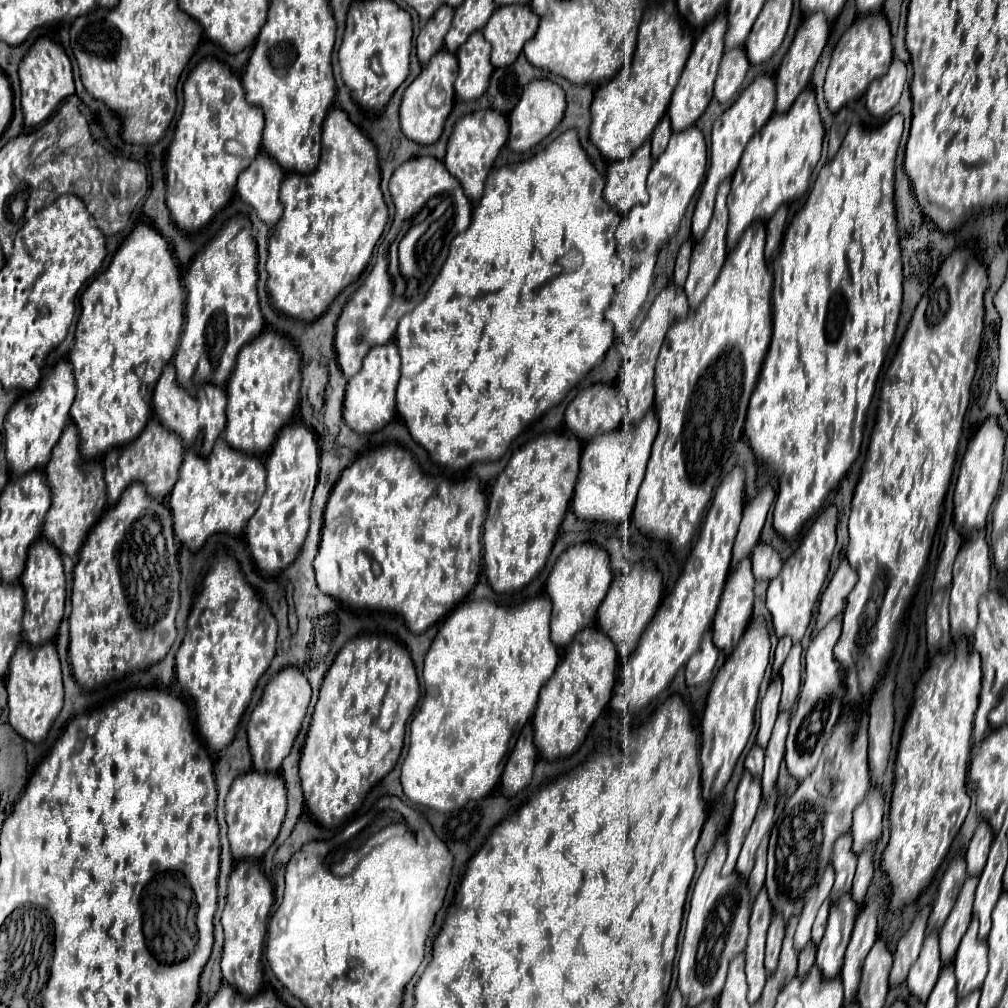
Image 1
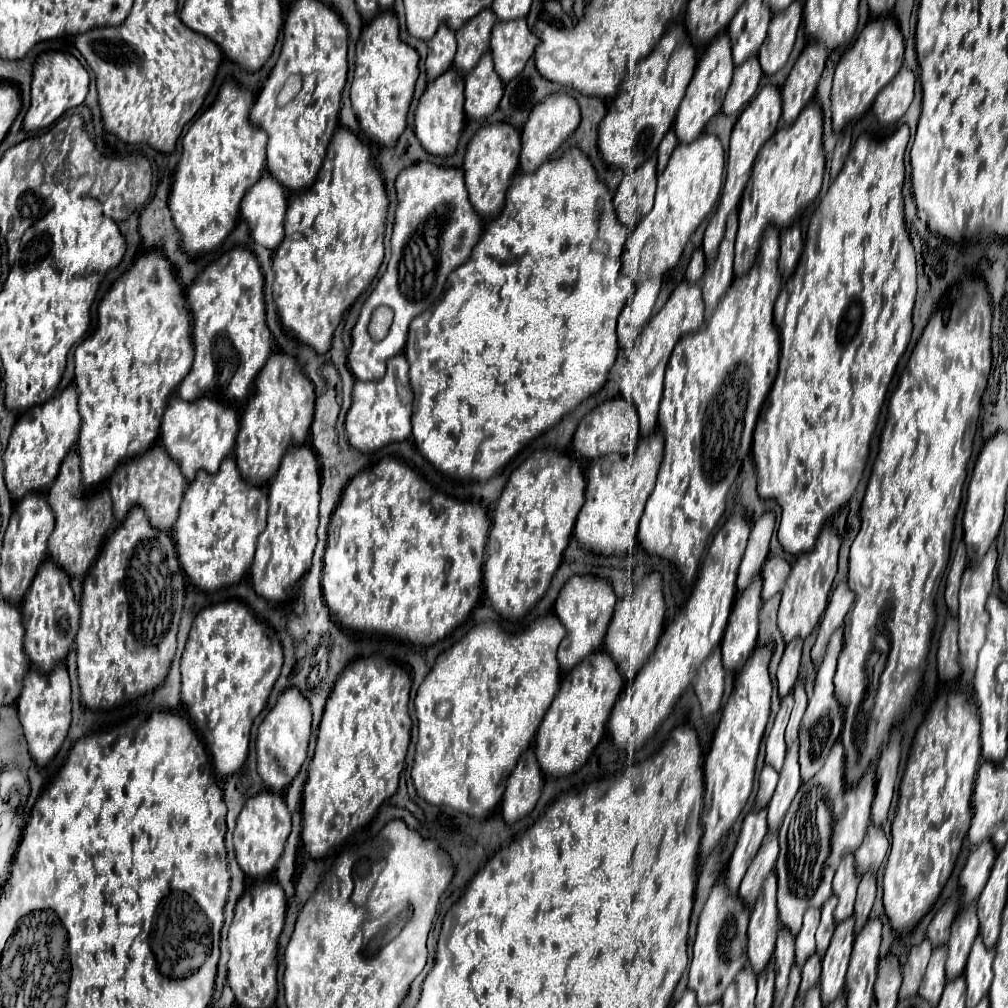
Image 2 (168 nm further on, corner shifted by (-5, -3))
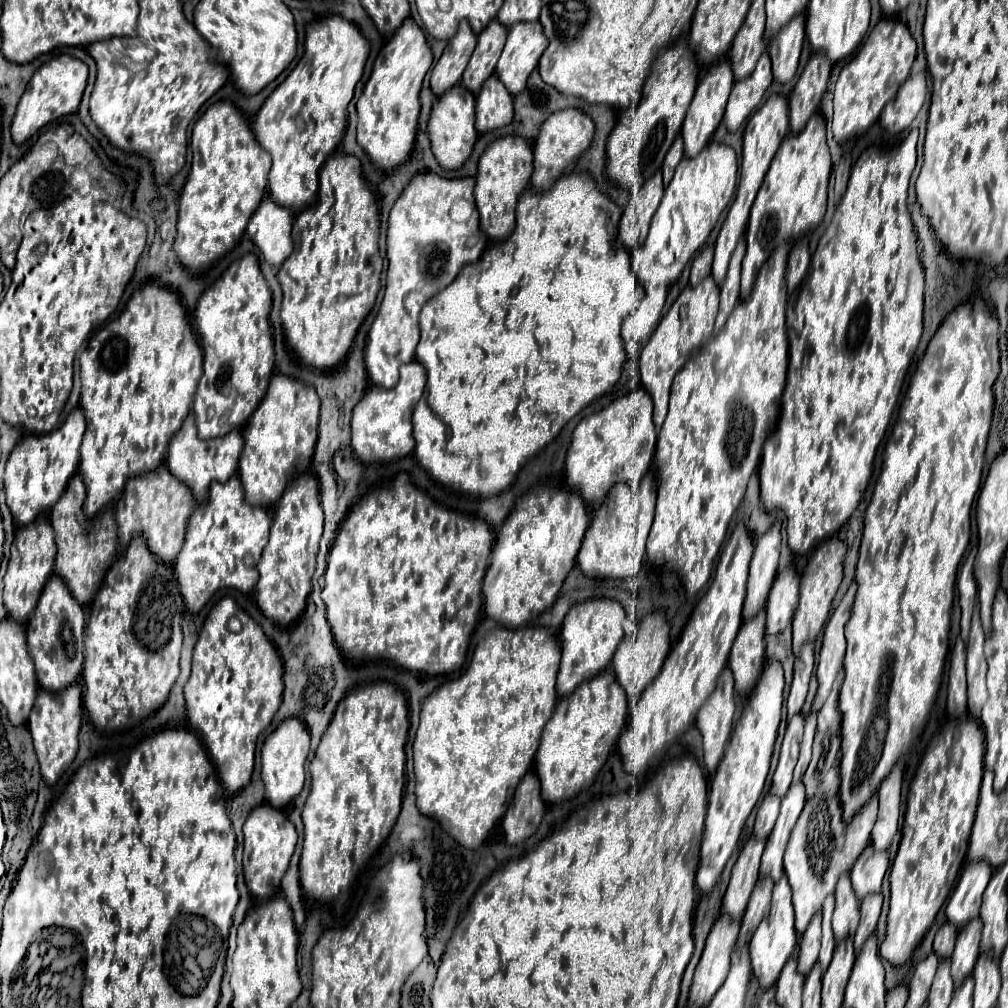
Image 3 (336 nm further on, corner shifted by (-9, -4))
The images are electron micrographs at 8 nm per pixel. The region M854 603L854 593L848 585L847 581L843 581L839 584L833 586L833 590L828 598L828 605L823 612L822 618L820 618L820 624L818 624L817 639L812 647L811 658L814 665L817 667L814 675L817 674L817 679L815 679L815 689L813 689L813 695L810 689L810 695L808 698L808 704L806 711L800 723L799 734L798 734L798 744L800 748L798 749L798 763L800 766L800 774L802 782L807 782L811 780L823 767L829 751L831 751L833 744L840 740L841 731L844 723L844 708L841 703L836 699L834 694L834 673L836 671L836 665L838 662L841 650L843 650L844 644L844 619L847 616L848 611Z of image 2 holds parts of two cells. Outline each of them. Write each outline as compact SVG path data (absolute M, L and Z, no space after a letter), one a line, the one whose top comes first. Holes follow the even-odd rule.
M847 581L833 586L828 605L818 624L817 639L812 647L811 658L816 667L822 663L831 635L844 626L844 619L854 603L854 593Z
M844 626L839 627L831 635L822 663L814 672L814 675L817 674L815 689L813 689L813 695L810 689L808 704L801 720L798 734L798 744L800 744L800 748L798 749L798 763L802 782L811 780L819 772L827 759L827 755L829 755L829 751L834 746L833 744L840 740L844 723L844 708L836 699L833 681L838 658L841 650L843 650L843 644Z

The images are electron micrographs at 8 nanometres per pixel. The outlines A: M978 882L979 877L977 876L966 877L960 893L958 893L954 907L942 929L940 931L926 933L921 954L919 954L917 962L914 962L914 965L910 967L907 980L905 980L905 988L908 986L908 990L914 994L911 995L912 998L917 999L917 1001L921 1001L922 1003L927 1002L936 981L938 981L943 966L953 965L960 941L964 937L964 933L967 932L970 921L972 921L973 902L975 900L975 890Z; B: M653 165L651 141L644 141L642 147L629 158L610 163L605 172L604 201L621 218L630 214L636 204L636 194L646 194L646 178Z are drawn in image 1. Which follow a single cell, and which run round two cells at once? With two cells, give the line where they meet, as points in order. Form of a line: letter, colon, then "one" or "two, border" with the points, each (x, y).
A: two, border (939, 931), (938, 946), (940, 960), (943, 965)
B: one

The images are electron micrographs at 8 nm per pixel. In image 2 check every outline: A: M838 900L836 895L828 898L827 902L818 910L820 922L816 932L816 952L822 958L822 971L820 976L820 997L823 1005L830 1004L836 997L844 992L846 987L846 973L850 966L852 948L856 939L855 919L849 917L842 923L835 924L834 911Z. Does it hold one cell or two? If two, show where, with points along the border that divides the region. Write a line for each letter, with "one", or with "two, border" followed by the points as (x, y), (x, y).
A: two, border (836, 924), (829, 941), (822, 958)

